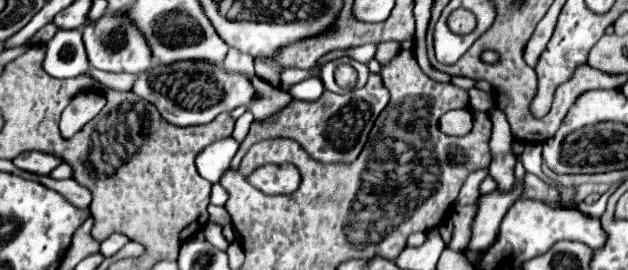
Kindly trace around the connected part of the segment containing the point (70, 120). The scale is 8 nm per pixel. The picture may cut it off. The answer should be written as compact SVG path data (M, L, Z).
M86 92L78 94L70 106L62 112L60 118L60 134L62 138L72 138L80 132L106 104L106 98L100 92Z

